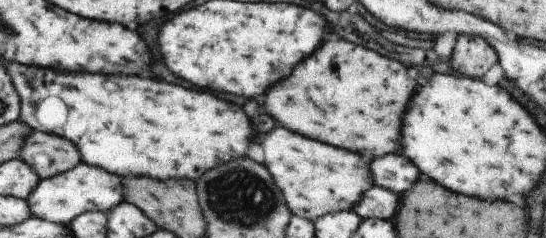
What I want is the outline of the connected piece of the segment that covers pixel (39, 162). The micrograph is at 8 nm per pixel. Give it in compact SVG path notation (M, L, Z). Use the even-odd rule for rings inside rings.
M32 131L24 139L18 157L33 168L41 180L66 172L81 162L79 151L73 143L38 131Z

